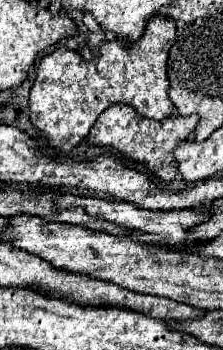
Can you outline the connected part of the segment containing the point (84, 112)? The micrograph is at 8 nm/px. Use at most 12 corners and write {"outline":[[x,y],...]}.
{"outline":[[176,24],[90,62],[56,48],[38,66],[30,122],[72,152],[112,104],[164,120]]}

